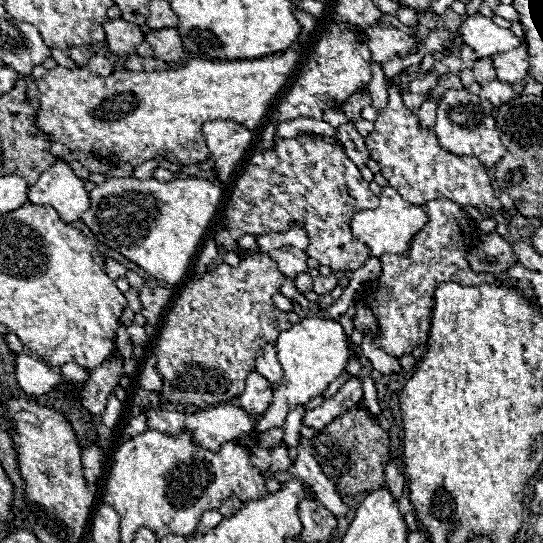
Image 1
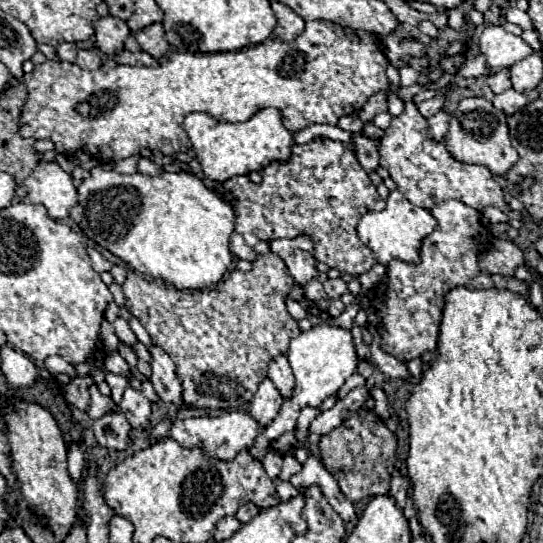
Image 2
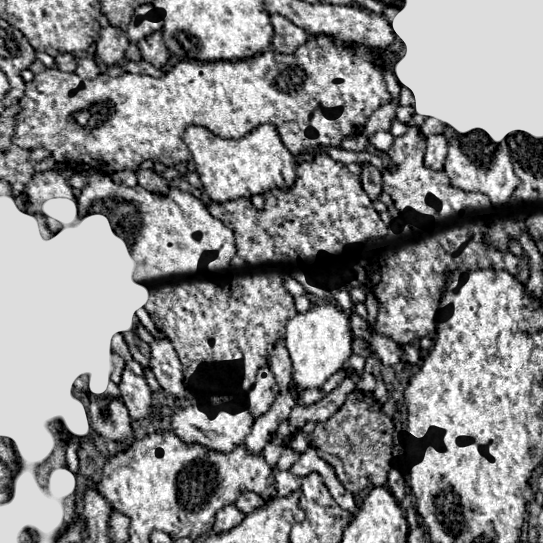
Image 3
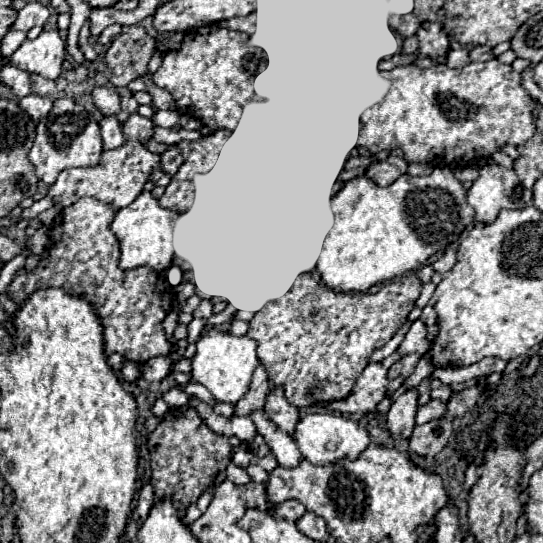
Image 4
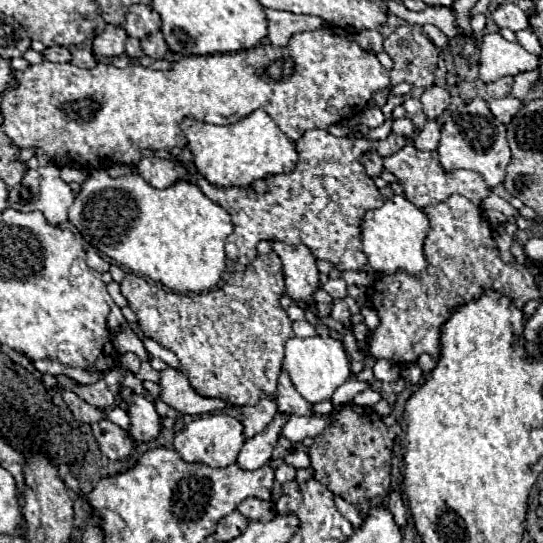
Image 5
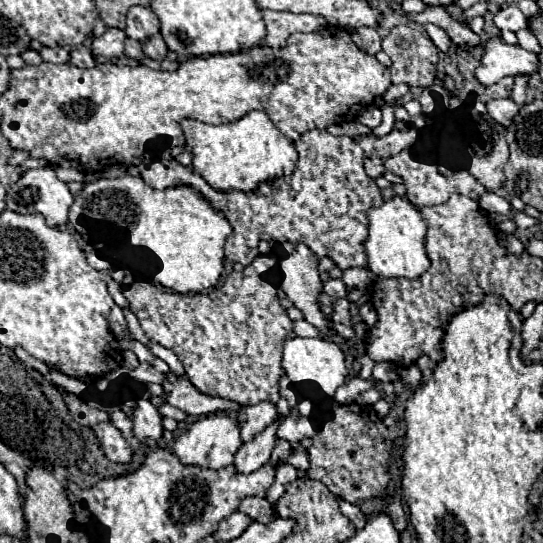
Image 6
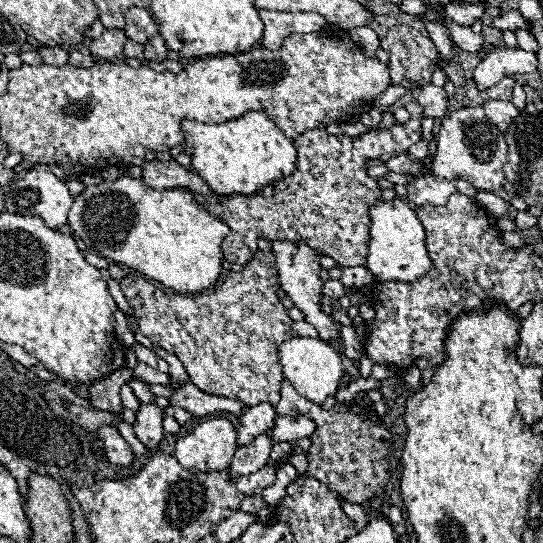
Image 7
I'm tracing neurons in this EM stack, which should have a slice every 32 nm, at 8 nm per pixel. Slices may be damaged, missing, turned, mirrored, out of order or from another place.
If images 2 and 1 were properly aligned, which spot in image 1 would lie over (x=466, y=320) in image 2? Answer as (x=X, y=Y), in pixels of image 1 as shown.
(x=457, y=316)

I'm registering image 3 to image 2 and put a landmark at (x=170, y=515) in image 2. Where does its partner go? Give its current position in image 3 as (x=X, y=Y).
(x=169, y=507)

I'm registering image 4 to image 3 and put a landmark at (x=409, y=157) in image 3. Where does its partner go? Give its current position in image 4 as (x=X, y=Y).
(x=135, y=135)

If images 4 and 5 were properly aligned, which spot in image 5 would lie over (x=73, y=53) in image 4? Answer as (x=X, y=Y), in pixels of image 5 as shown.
(x=469, y=53)

